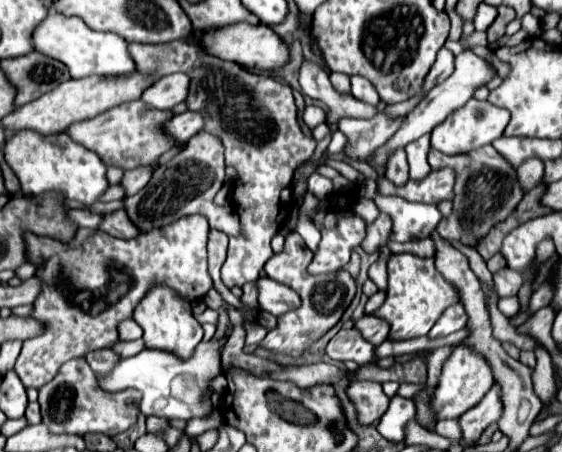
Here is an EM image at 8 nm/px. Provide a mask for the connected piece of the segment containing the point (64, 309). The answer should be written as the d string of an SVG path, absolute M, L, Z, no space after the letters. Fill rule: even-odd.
M182 217L180 221L174 221L164 229L140 233L134 239L116 239L98 229L76 229L76 235L70 243L26 231L26 261L36 267L36 277L40 279L40 293L32 303L32 313L28 317L40 321L44 333L26 339L22 353L16 361L16 373L22 379L24 387L40 389L56 377L58 369L66 361L82 357L84 353L100 347L112 347L118 341L118 323L132 317L136 305L148 295L152 287L170 287L178 293L180 299L188 303L204 297L212 289L206 255L209 229L209 223L204 221L204 217Z

